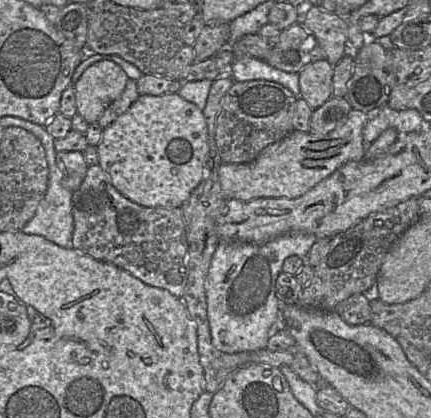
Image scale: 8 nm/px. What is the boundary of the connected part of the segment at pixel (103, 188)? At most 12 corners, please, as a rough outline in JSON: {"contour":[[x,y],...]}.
{"contour":[[99,164],[72,192],[73,249],[182,299],[180,207],[145,207]]}

